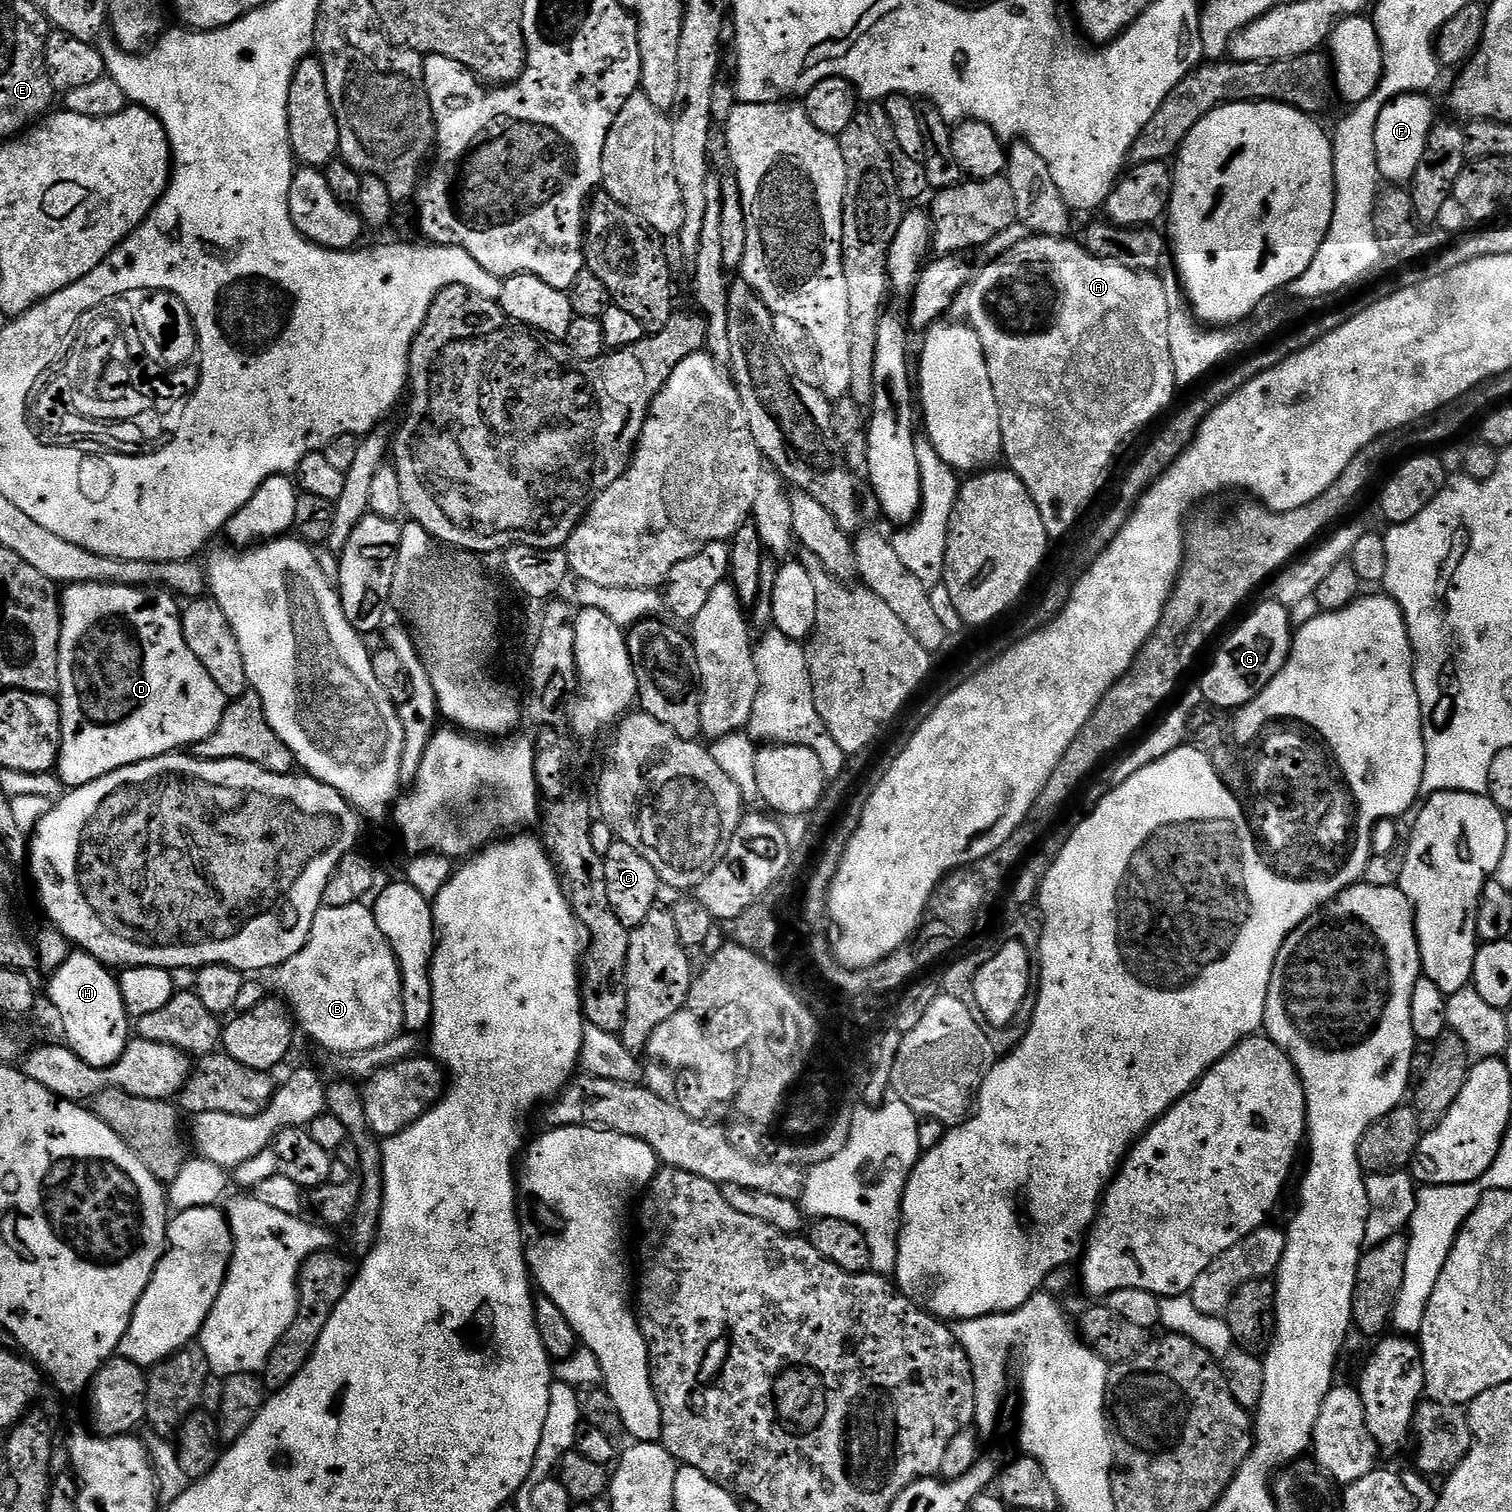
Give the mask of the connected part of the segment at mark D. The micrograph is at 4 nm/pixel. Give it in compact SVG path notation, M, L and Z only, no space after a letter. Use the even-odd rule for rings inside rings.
M69 584L63 589L60 597L62 634L60 635L60 691L58 693L62 742L60 743L58 775L65 789L81 788L83 784L94 782L119 768L187 749L193 744L210 738L210 734L214 734L222 722L226 698L222 694L222 690L218 690L214 678L210 678L206 666L202 666L202 662L198 662L198 658L194 658L190 646L186 646L186 638L182 634L182 622L180 621L182 608L176 603L178 603L177 597L159 586L135 588L125 584Z

